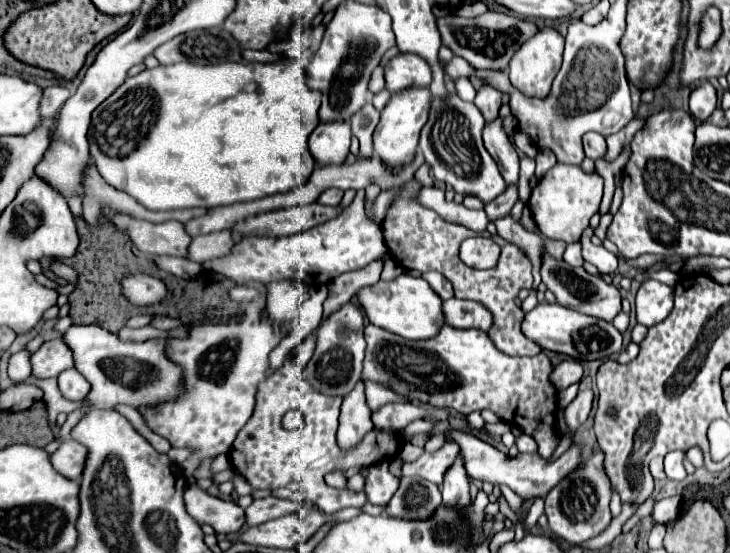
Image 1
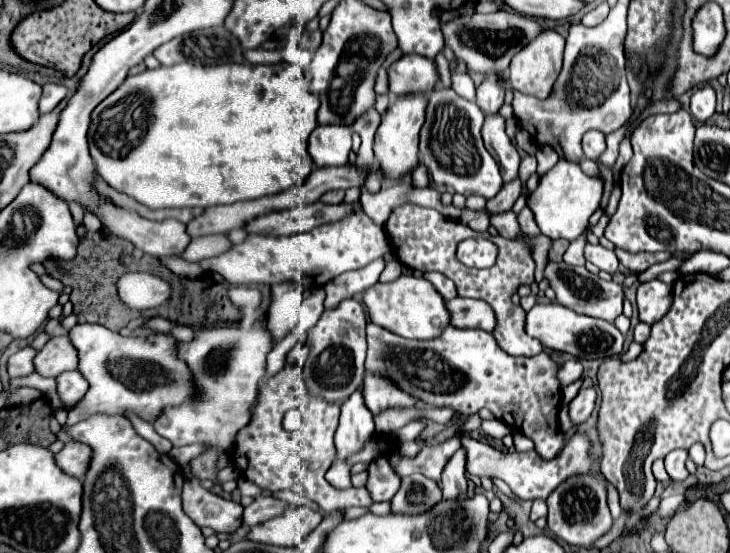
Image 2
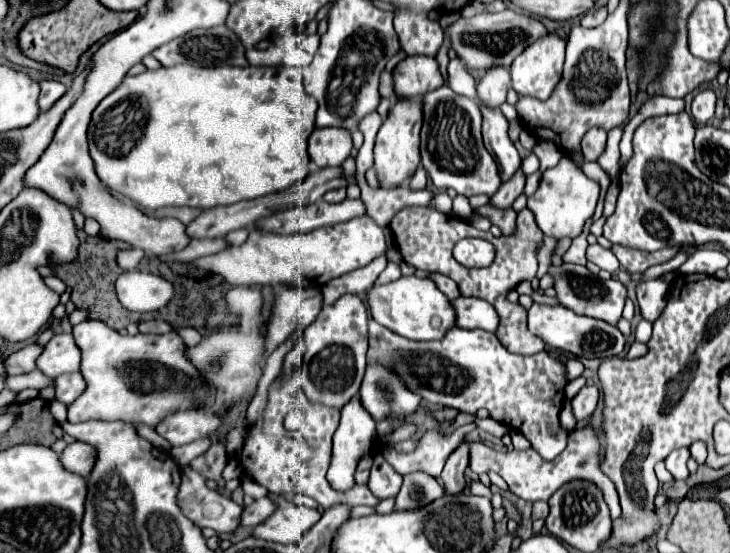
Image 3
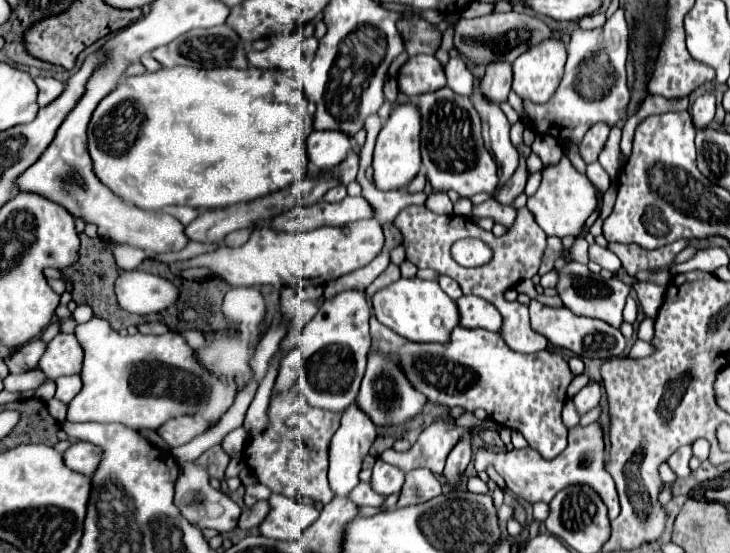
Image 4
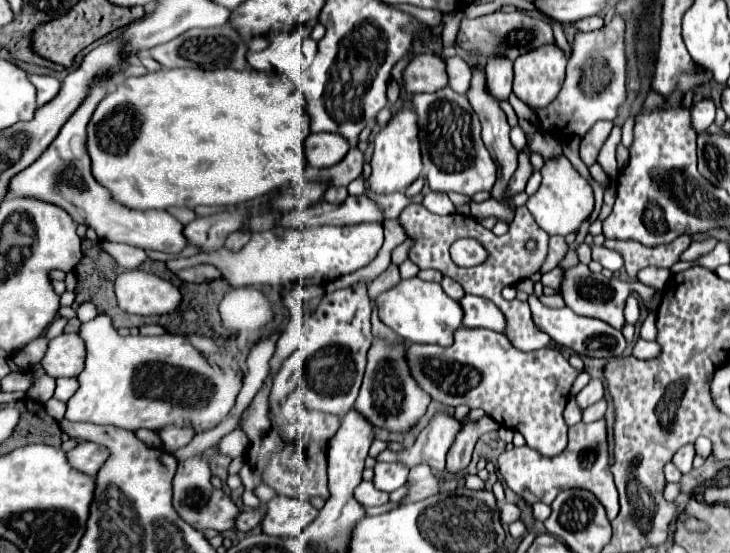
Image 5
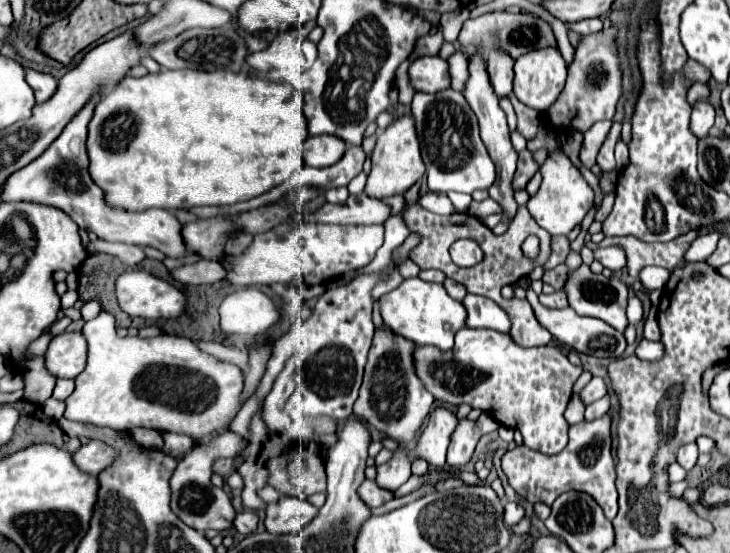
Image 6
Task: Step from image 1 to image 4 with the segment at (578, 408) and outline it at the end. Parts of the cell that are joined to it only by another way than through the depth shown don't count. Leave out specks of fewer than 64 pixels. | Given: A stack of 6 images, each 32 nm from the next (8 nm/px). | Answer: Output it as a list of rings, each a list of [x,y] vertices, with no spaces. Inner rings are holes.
[[[590,382],[588,386],[584,386],[576,396],[574,396],[574,404],[576,404],[576,410],[580,414],[588,412],[590,408],[594,408],[602,398],[602,384],[600,382]]]

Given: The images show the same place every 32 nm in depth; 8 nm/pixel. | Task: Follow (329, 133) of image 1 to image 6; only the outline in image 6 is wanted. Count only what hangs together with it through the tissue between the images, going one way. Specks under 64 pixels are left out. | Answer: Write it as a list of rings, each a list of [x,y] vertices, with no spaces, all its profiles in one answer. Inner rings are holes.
[[[310,136],[302,144],[302,158],[306,166],[326,168],[336,164],[346,150],[344,140],[336,136]]]

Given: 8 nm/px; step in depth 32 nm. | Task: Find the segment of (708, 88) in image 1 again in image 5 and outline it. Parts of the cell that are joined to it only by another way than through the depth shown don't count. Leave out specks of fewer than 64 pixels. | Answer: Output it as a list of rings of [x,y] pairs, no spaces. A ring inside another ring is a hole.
[[[702,98],[694,102],[690,108],[692,112],[692,128],[696,134],[708,132],[708,128],[714,124],[714,102],[710,98]]]

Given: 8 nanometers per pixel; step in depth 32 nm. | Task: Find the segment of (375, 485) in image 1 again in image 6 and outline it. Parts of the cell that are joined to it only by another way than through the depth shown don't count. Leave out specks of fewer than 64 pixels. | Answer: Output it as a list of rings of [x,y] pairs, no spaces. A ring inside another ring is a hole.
[[[388,326],[376,328],[374,342],[364,368],[364,382],[354,408],[356,416],[360,416],[362,422],[366,422],[374,430],[384,432],[386,436],[398,442],[398,448],[394,450],[392,460],[388,464],[378,466],[376,482],[386,490],[396,490],[410,478],[408,444],[418,438],[418,432],[426,416],[430,414],[430,406],[434,402],[434,396],[426,390],[426,386],[422,384],[422,380],[414,370],[414,350],[416,350],[416,344],[412,344],[404,336],[398,336]]]

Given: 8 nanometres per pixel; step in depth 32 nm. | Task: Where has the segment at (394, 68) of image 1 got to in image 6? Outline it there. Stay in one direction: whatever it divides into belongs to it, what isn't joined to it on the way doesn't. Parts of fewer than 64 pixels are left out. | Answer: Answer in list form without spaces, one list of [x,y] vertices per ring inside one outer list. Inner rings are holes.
[[[440,56],[418,58],[416,62],[412,62],[408,74],[418,92],[422,90],[422,92],[432,92],[432,94],[450,88],[450,80],[452,80],[448,62],[442,60]]]

